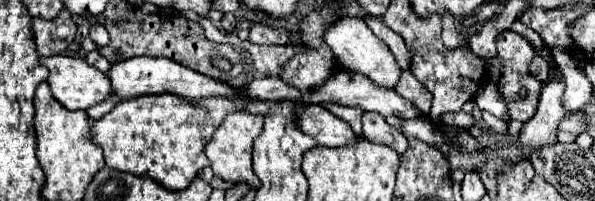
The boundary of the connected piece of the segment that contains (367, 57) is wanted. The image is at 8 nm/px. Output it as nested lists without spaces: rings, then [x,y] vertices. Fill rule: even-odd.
[[[343,18],[339,22],[335,22],[331,26],[331,30],[325,32],[325,42],[333,48],[337,60],[349,70],[349,72],[357,72],[367,76],[369,80],[373,80],[377,86],[381,88],[389,88],[393,90],[401,78],[401,68],[393,56],[393,52],[385,46],[385,42],[381,42],[371,30],[369,26],[361,20],[361,18]]]

